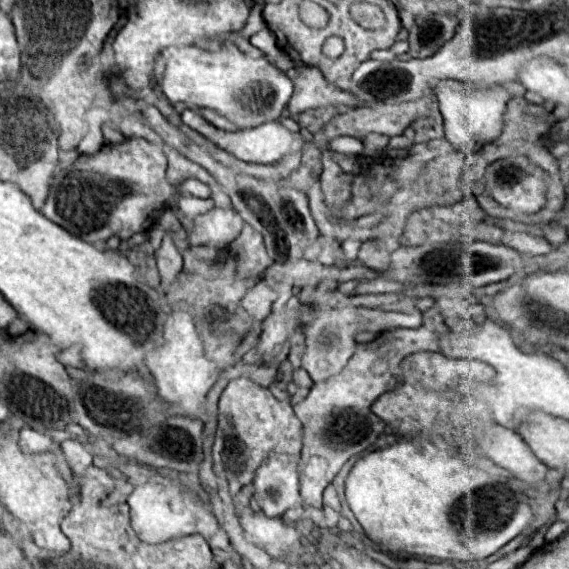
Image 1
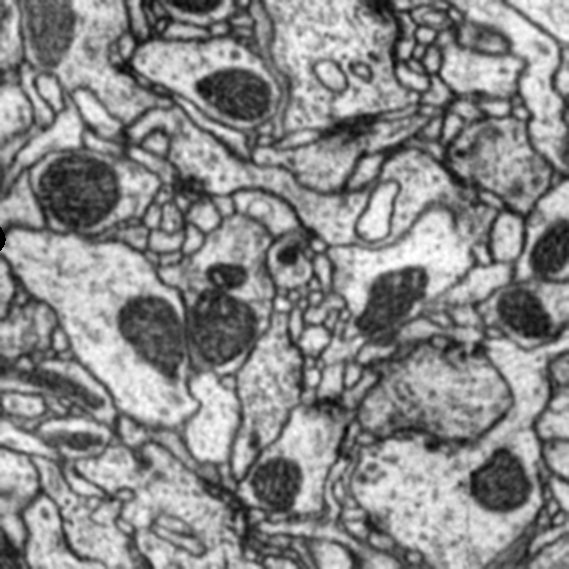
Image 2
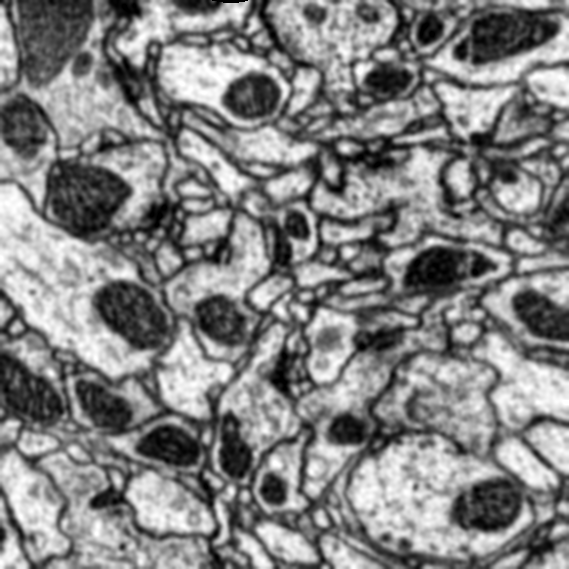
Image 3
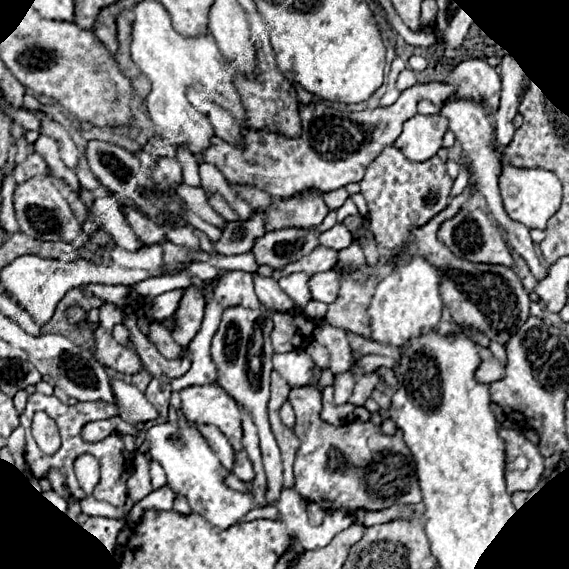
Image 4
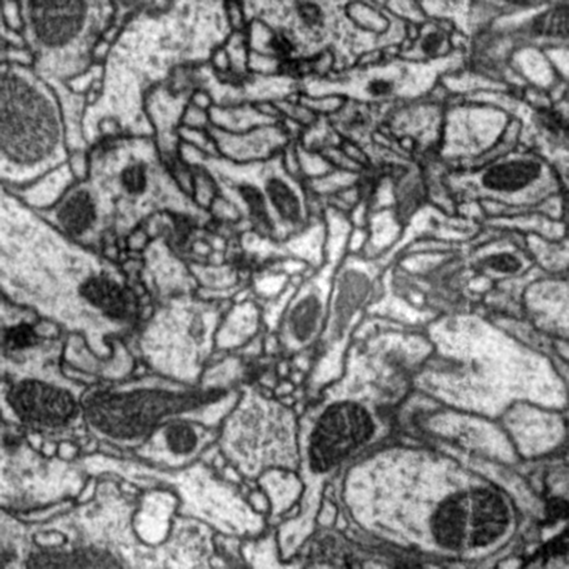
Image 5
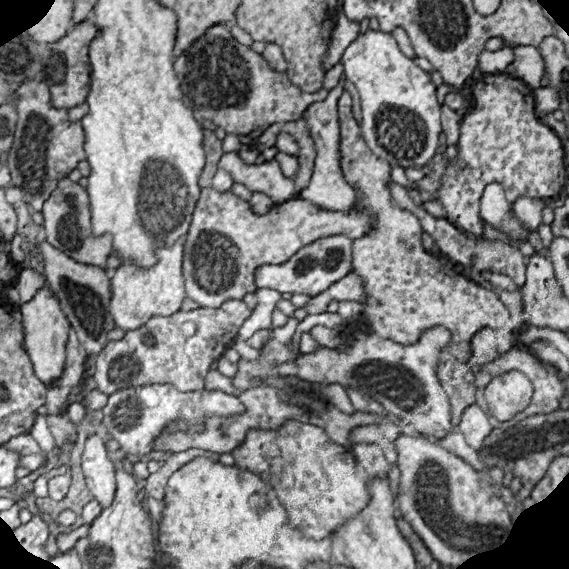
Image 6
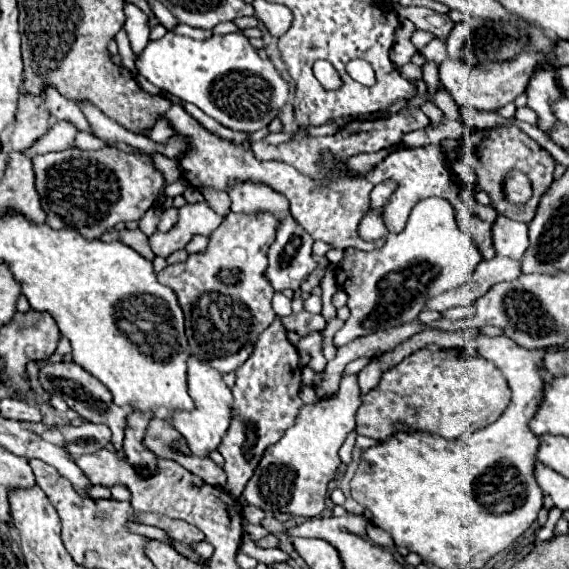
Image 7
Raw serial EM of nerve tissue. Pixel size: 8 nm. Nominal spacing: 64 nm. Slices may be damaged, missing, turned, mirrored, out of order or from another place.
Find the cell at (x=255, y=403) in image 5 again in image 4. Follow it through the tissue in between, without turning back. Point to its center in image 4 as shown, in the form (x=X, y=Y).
(x=402, y=193)

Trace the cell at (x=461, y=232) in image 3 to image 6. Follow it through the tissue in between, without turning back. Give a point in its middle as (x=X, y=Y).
(x=409, y=291)

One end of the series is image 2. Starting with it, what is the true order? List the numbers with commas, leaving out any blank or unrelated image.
2, 7, 6, 3, 1, 4, 5

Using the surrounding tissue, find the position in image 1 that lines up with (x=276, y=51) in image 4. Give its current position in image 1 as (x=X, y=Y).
(x=444, y=455)

